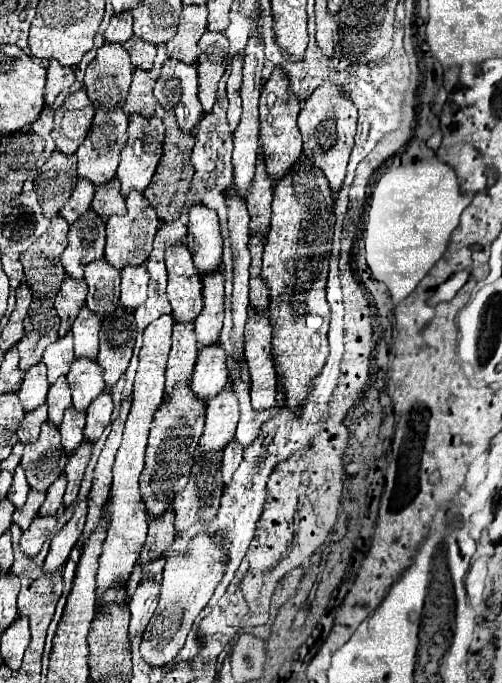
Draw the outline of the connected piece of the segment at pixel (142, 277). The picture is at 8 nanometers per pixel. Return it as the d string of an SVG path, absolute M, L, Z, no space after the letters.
M143 264L125 266L121 272L123 272L123 280L121 280L121 298L119 300L125 308L137 308L147 298L149 272Z

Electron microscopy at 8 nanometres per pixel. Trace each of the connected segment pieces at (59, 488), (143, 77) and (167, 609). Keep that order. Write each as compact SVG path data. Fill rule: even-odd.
M63 474L63 476L59 476L59 478L49 486L49 490L47 490L47 498L45 498L45 502L43 502L41 510L39 510L39 514L45 514L45 516L49 516L49 514L51 514L51 516L57 514L59 506L63 504L65 486L67 486L67 478L65 478L65 474Z
M135 68L133 84L131 84L129 96L127 96L125 106L123 106L125 114L133 114L133 112L141 112L143 116L155 114L157 100L153 96L153 84L155 84L155 80L149 76L149 72Z
M201 532L195 538L189 540L189 548L185 552L175 552L167 558L165 570L163 570L163 590L159 598L159 606L147 624L147 630L143 634L141 642L141 656L153 664L169 664L177 656L177 652L183 648L185 638L193 626L193 620L199 616L199 612L207 606L211 600L217 584L225 576L225 552L223 552L223 542L219 536Z

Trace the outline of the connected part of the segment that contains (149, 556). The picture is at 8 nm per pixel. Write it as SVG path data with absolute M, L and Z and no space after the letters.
M167 508L159 518L149 518L149 532L141 550L141 564L147 564L163 556L163 552L173 544L175 540L173 520L175 520L173 508Z

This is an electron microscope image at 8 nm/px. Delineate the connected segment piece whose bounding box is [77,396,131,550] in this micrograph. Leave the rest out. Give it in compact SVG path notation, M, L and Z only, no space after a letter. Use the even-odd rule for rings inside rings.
M131 396L121 400L121 410L119 416L113 420L111 424L111 432L107 436L105 448L99 456L99 462L95 466L95 478L93 478L93 488L89 494L89 514L87 514L87 524L85 524L85 532L81 536L81 540L77 542L77 548L81 550L81 542L85 542L85 536L95 528L95 524L99 524L101 512L103 512L103 504L109 496L109 486L111 486L111 468L115 462L115 452L121 444L121 436L123 436L123 428L125 428L125 420L131 408Z

